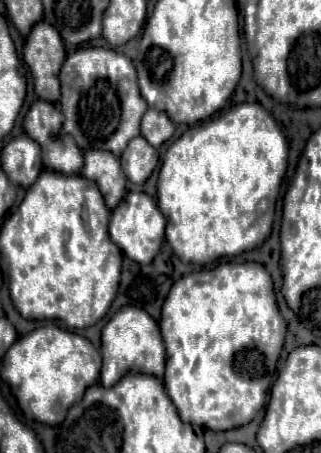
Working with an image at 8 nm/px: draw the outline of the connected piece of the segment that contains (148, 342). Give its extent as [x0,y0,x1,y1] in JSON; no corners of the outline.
[100,306,164,388]

